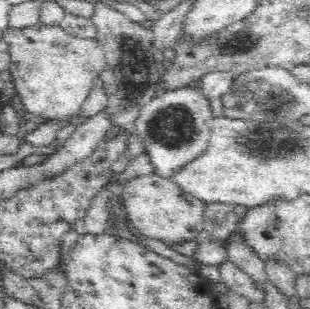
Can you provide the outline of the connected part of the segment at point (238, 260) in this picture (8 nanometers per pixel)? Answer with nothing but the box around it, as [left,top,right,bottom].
[226,219,267,286]

